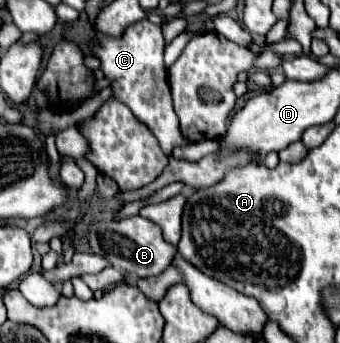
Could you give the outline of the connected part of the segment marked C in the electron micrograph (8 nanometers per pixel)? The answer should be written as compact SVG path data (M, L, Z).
M143 19L137 25L129 25L121 37L103 37L97 35L97 45L93 53L101 59L101 69L105 77L111 79L113 95L121 99L139 121L143 121L153 135L157 137L161 149L171 155L175 145L187 145L189 141L179 131L179 121L171 105L169 85L167 85L167 67L163 63L163 35L161 27Z

